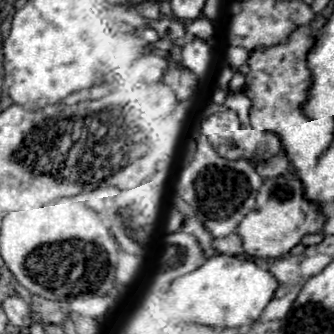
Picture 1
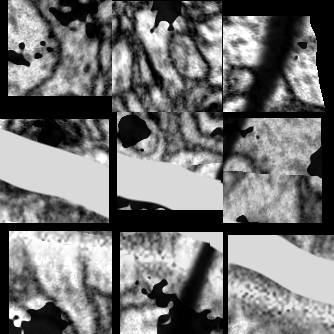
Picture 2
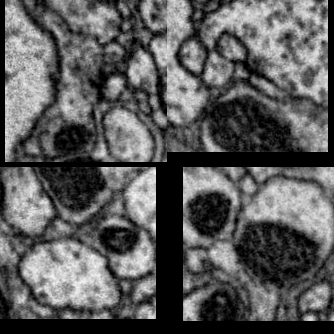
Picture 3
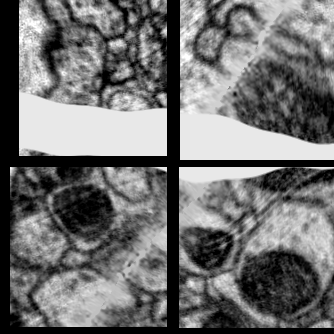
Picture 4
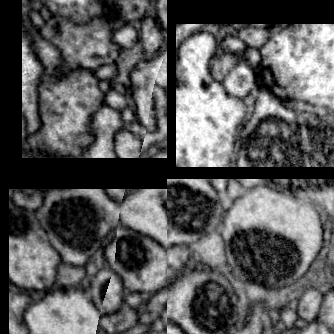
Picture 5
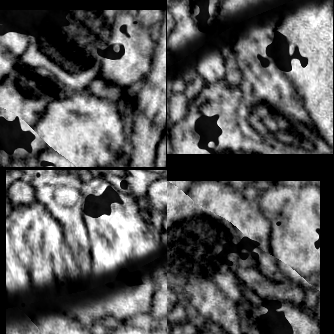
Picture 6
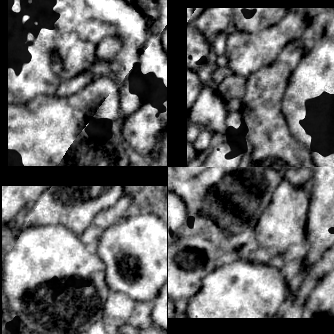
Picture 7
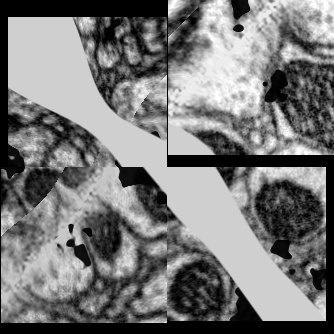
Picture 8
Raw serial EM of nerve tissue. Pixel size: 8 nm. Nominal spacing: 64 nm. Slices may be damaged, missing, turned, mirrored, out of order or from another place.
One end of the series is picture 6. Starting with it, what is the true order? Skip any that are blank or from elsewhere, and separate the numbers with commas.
6, 2, 7, 3, 4, 1, 5, 8

